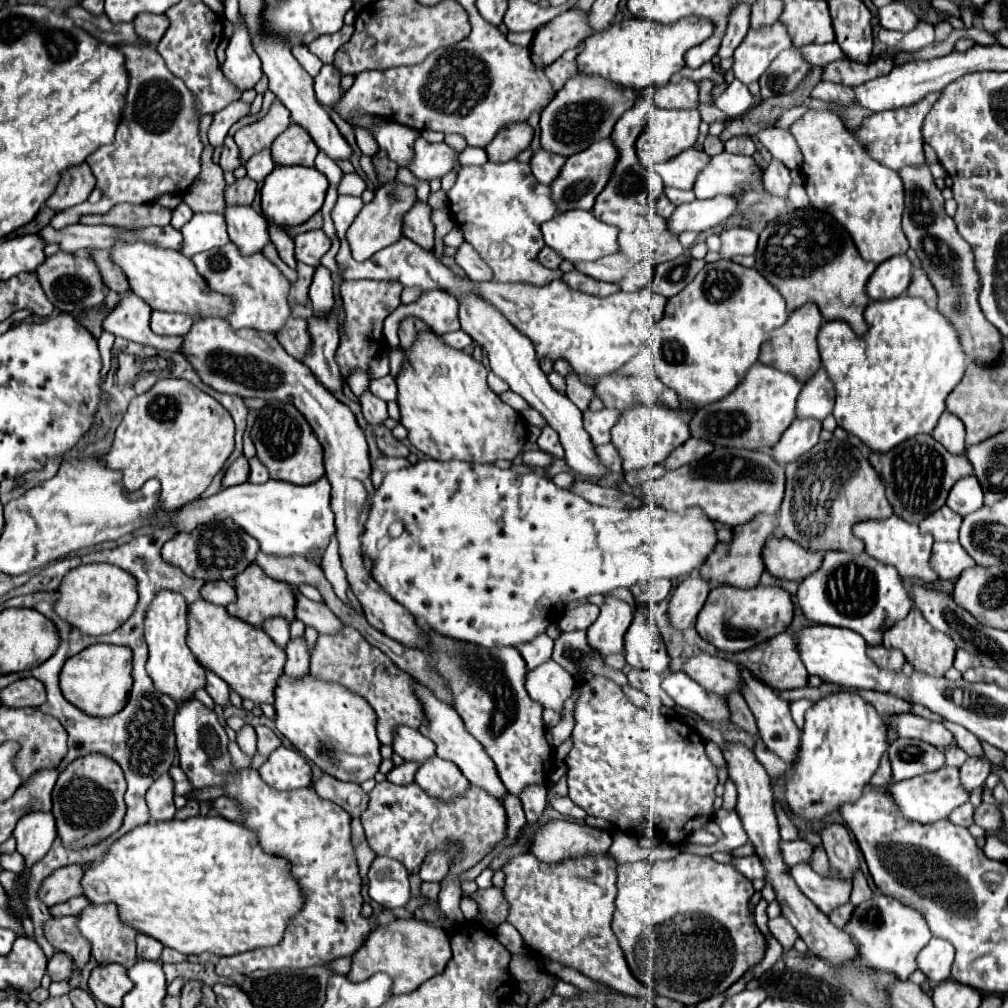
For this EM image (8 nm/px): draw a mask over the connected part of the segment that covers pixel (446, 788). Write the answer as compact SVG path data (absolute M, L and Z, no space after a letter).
M433 756L429 762L419 766L415 782L425 788L427 794L439 796L443 800L461 796L469 786L469 780L461 774L461 770L453 762L441 760L439 756Z

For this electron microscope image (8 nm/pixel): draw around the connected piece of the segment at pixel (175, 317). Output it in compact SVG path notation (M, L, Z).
M153 310L151 314L151 330L155 334L163 334L163 336L187 334L191 324L193 324L193 316L187 314L171 314L161 310Z

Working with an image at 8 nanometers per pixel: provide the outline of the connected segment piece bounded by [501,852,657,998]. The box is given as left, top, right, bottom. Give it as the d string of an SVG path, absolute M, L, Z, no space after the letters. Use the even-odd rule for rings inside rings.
M525 852L513 856L501 870L505 872L503 894L509 904L507 922L517 928L533 954L575 968L591 980L603 980L617 992L643 998L657 996L653 988L641 984L631 974L611 930L617 860L609 852L601 856L579 856L577 860L563 860L561 864L545 864Z

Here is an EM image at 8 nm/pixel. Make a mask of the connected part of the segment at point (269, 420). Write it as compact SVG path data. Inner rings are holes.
M273 400L265 408L261 408L257 412L257 420L251 430L251 438L255 442L257 456L269 468L271 478L305 486L305 484L313 484L321 476L325 476L323 448L315 440L315 434L313 434L311 426L307 424L307 420L301 416L301 412L293 404Z

